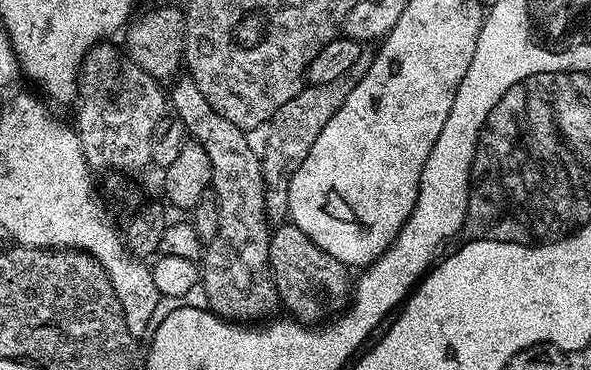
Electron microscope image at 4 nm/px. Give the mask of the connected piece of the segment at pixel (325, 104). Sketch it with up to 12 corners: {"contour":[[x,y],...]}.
{"contour":[[355,78],[307,84],[268,122],[264,213],[287,220],[288,187]]}

